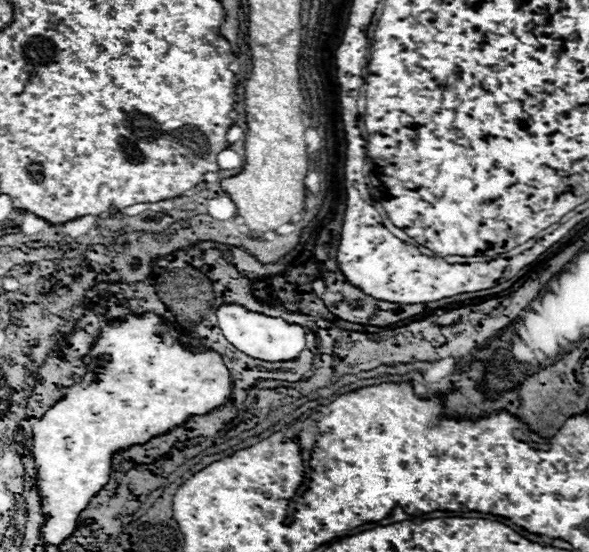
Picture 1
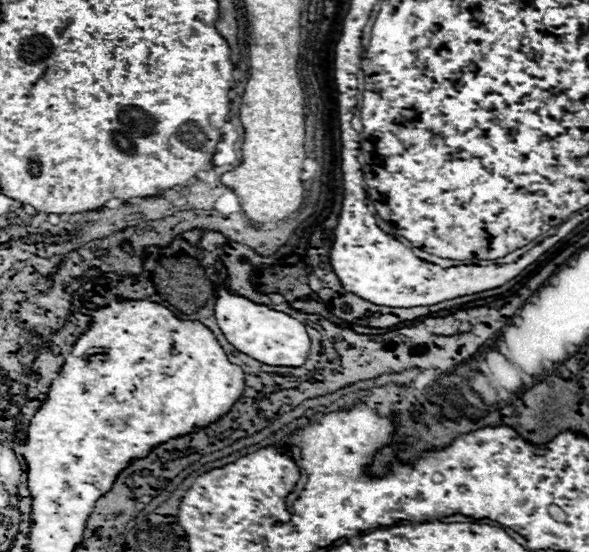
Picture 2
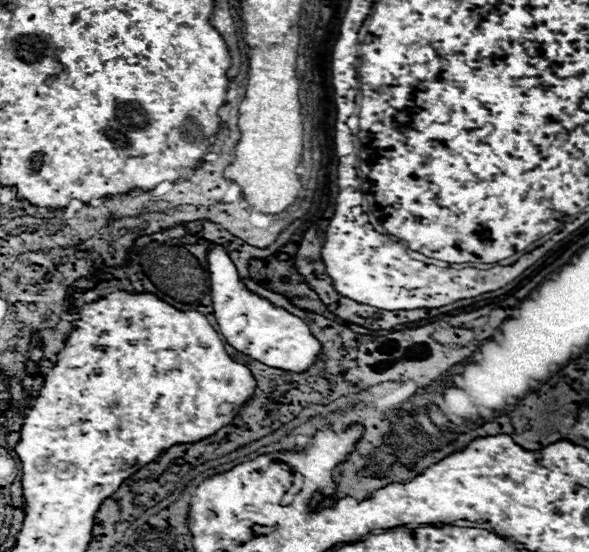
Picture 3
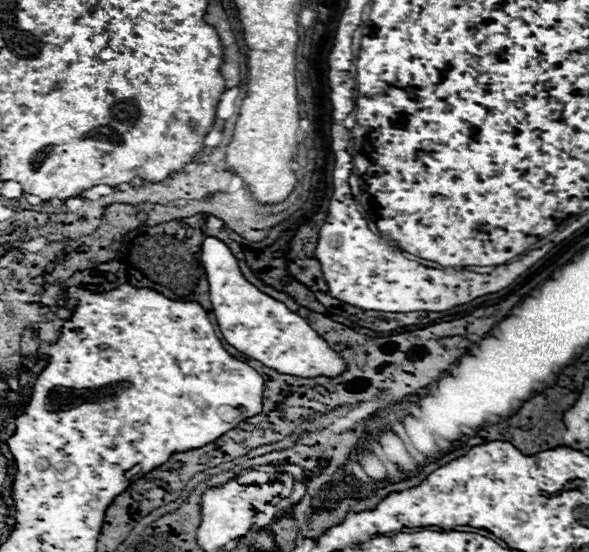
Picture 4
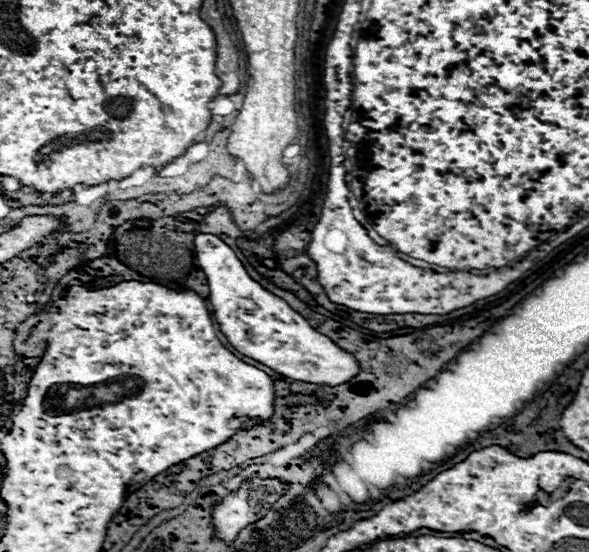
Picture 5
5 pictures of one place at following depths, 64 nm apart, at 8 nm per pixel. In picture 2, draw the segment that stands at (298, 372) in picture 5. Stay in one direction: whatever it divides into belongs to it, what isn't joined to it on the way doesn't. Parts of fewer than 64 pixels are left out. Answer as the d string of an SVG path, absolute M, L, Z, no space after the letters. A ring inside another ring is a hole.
M218 258L216 260L216 272L220 278L220 286L216 288L216 304L214 304L214 316L216 322L226 336L226 340L240 352L252 356L254 360L268 364L268 366L290 366L298 368L306 362L306 356L310 352L312 340L306 332L306 326L298 322L296 318L272 310L264 304L256 304L248 298L242 298L238 294L232 294L226 286L224 280L228 278L228 272L224 268L224 262Z

